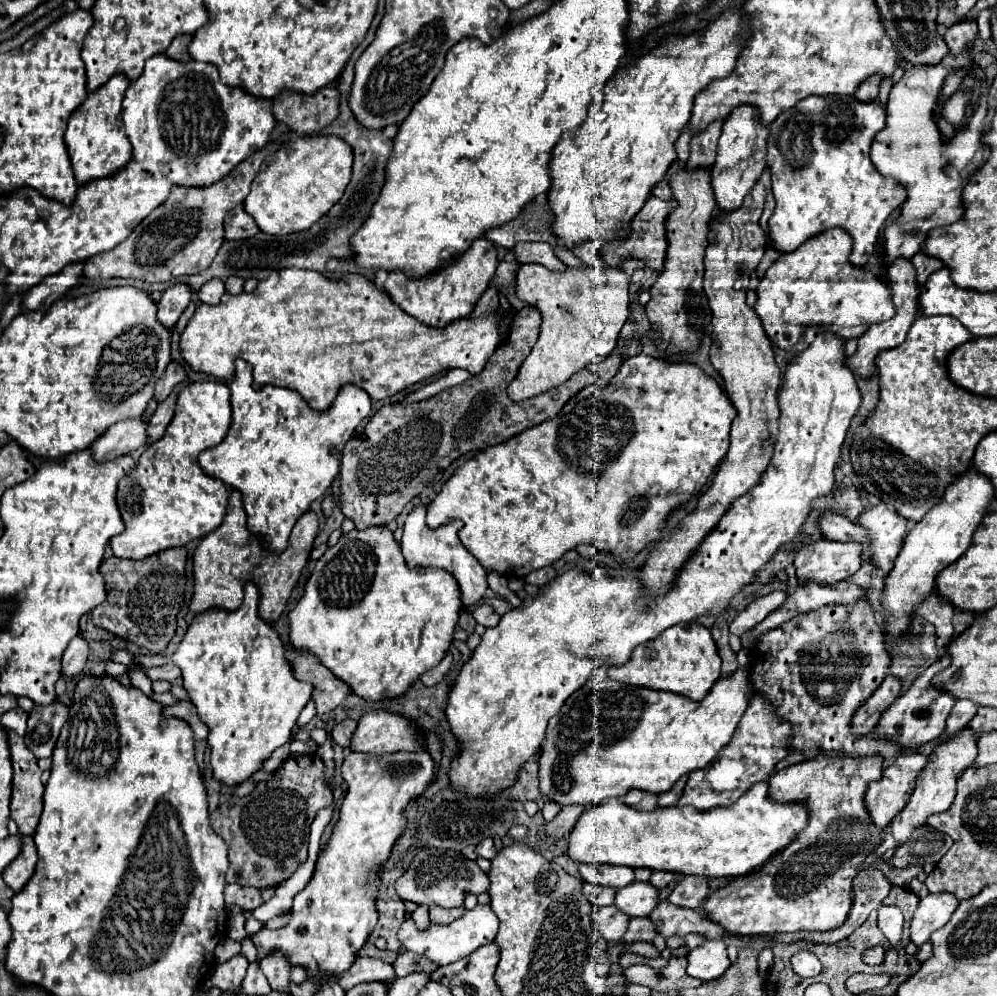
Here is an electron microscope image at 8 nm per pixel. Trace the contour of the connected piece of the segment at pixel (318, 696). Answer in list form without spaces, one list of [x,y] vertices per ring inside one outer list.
[[[290,654],[290,662],[298,680],[314,684],[312,700],[316,702],[318,714],[334,710],[352,692],[344,680],[336,678],[328,668],[324,668],[316,654]]]

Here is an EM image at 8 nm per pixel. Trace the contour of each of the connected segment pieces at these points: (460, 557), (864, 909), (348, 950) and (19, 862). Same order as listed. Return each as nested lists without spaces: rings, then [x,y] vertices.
[[[426,504],[416,506],[404,522],[404,536],[402,536],[400,546],[402,546],[402,554],[406,558],[406,564],[408,566],[432,566],[432,568],[448,570],[458,580],[458,586],[462,592],[462,604],[464,604],[464,608],[468,608],[470,604],[478,602],[488,588],[486,570],[480,562],[476,562],[476,558],[472,554],[468,554],[464,544],[458,540],[458,530],[462,528],[462,520],[448,520],[440,528],[428,528],[426,508],[428,508]]]
[[[866,868],[860,870],[852,882],[852,908],[846,918],[846,922],[832,930],[832,932],[796,932],[796,934],[774,934],[772,938],[780,942],[792,942],[792,940],[810,940],[810,942],[838,942],[846,936],[850,936],[866,918],[872,910],[880,908],[882,900],[890,892],[890,882],[888,878],[876,870],[876,868]]]
[[[348,752],[342,762],[342,778],[348,784],[346,798],[340,806],[338,820],[332,828],[332,836],[324,850],[318,854],[316,870],[312,880],[302,892],[296,894],[292,906],[292,918],[284,928],[260,930],[252,936],[254,944],[264,952],[282,950],[292,964],[302,964],[312,978],[324,978],[332,974],[346,972],[356,960],[358,950],[366,944],[372,934],[378,912],[376,894],[380,888],[380,876],[396,840],[406,830],[406,808],[420,796],[434,780],[434,760],[428,752],[394,752],[394,754],[364,754]]]
[[[22,836],[20,856],[18,856],[16,860],[12,860],[10,866],[4,870],[4,874],[2,874],[4,882],[6,882],[14,892],[20,892],[22,886],[32,878],[36,862],[38,862],[38,850],[36,850],[34,838],[32,838],[32,836]]]

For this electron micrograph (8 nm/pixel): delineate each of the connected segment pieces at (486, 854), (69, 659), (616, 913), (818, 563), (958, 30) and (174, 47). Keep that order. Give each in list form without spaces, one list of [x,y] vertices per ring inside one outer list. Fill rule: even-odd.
[[[486,838],[484,842],[480,842],[480,844],[476,846],[476,854],[482,856],[482,858],[486,858],[486,860],[492,860],[492,858],[496,856],[496,848],[494,848],[492,838]]]
[[[80,636],[72,638],[72,642],[68,644],[68,648],[64,650],[64,656],[62,656],[62,674],[64,676],[80,674],[86,660],[88,660],[88,644],[86,644],[86,640],[80,638]]]
[[[612,904],[612,906],[604,906],[604,908],[596,908],[594,922],[596,922],[596,930],[602,934],[602,938],[606,938],[608,942],[620,942],[628,930],[630,918]]]
[[[818,540],[804,546],[794,566],[800,582],[810,584],[836,584],[850,578],[862,564],[862,546],[856,542]]]
[[[964,20],[964,22],[954,22],[946,34],[944,34],[944,42],[948,44],[952,54],[960,54],[966,48],[970,48],[970,44],[974,42],[974,38],[978,36],[978,28],[974,20]]]
[[[180,34],[176,40],[172,40],[172,44],[166,52],[170,54],[170,58],[176,58],[180,62],[188,62],[190,60],[190,54],[188,54],[190,42],[192,42],[192,34]]]

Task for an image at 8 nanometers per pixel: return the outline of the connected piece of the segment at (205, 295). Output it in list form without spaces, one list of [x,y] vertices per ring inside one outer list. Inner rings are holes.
[[[212,278],[210,282],[206,282],[200,290],[198,290],[198,298],[204,302],[204,304],[218,304],[222,294],[224,294],[224,282],[220,278]]]

